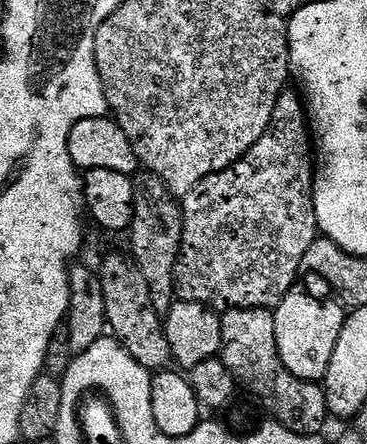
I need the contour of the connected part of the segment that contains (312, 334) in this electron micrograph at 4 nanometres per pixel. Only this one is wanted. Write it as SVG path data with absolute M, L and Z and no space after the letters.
M300 289L289 290L286 297L274 307L274 336L278 340L278 356L294 376L320 384L326 376L326 368L330 368L330 356L334 356L334 347L338 345L346 310L339 301L323 302Z

